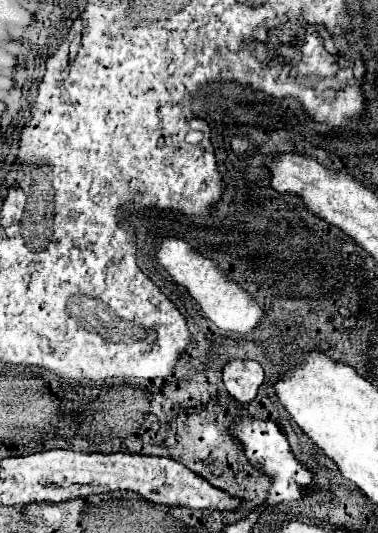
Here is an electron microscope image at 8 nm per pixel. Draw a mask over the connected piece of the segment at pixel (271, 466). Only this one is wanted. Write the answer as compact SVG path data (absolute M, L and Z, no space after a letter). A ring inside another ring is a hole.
M244 414L242 420L234 422L232 426L232 434L234 438L238 438L246 450L246 456L250 458L250 462L260 468L264 474L270 476L272 480L272 488L270 488L270 496L268 496L268 504L282 504L282 502L292 502L298 500L298 494L304 492L306 484L314 482L314 472L304 466L290 450L290 444L286 440L286 436L282 434L282 430L278 428L276 422L260 422L260 420L252 420Z

